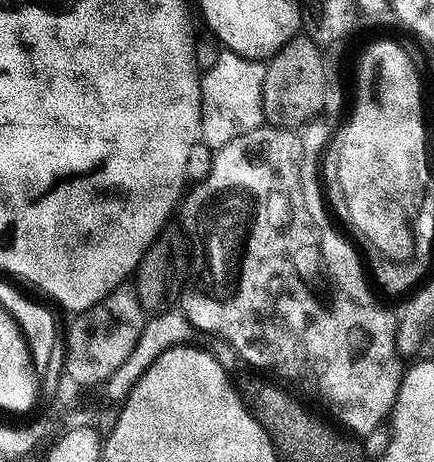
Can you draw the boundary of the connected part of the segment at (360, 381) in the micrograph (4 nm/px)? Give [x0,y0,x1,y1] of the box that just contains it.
[178,125,402,437]

